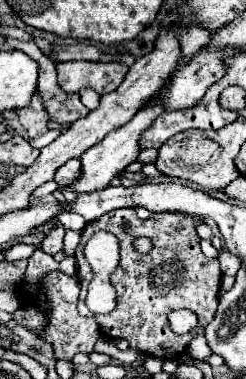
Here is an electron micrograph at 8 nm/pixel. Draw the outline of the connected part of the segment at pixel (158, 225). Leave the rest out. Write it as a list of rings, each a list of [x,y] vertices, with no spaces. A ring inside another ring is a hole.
[[[118,209],[114,213],[106,213],[106,217],[100,217],[98,221],[92,221],[84,227],[80,245],[76,249],[76,263],[78,263],[78,281],[80,281],[80,303],[78,311],[82,315],[90,315],[84,299],[86,289],[92,279],[92,269],[88,261],[84,259],[84,245],[96,231],[110,231],[120,241],[120,263],[116,271],[110,275],[110,283],[114,289],[118,289],[118,307],[110,315],[96,315],[96,321],[100,325],[102,335],[108,335],[110,339],[126,339],[132,349],[140,349],[142,353],[158,359],[178,359],[188,341],[192,339],[192,333],[188,335],[174,335],[168,331],[166,317],[174,309],[190,309],[198,315],[200,325],[206,327],[216,313],[218,307],[218,293],[220,293],[220,263],[218,259],[208,259],[200,251],[200,237],[196,235],[194,227],[202,219],[198,217],[186,217],[180,213],[154,213],[150,219],[138,219],[134,209]],[[128,221],[130,229],[122,229],[122,223]],[[136,237],[148,237],[152,241],[152,251],[146,255],[140,255],[134,249]]]

